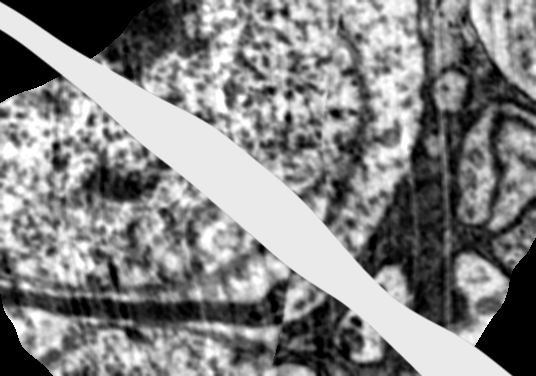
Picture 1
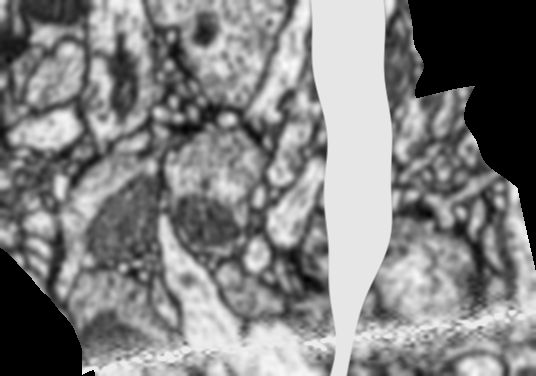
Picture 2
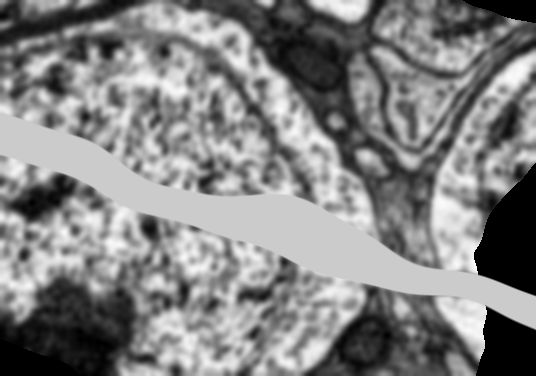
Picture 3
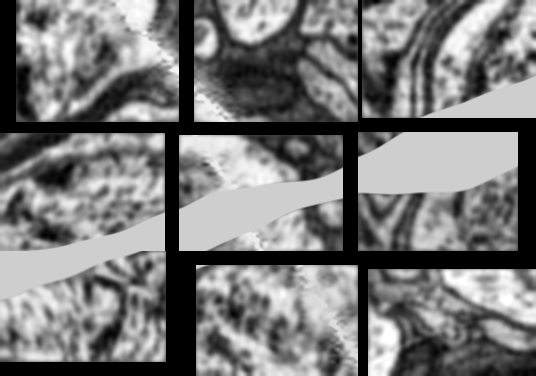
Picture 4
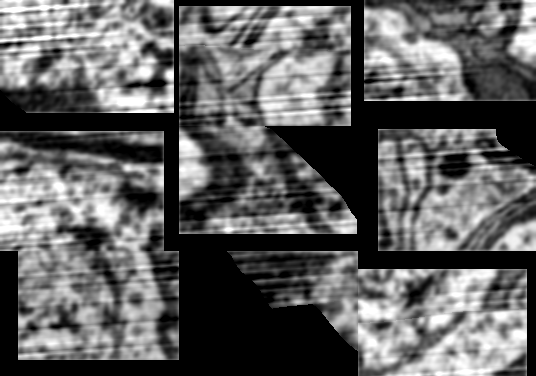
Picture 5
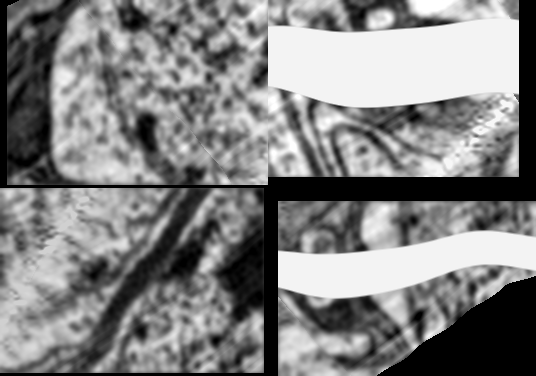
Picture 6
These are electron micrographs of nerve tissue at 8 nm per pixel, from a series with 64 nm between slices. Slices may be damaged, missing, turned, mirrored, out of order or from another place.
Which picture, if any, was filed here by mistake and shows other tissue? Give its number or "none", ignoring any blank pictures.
2

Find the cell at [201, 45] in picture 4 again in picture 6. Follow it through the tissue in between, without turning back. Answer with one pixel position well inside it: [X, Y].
[317, 246]

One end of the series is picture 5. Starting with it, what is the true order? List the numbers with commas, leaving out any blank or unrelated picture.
5, 6, 4, 3, 1

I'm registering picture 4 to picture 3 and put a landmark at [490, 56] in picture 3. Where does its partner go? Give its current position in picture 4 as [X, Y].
[433, 17]

